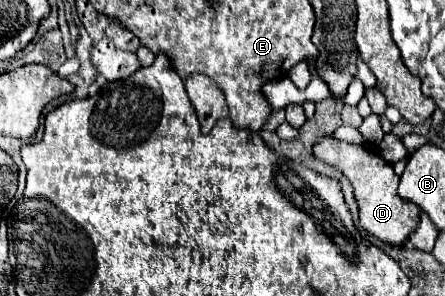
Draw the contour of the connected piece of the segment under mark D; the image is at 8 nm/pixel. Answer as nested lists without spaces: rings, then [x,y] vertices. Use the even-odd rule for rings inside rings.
[[[327,135],[319,143],[315,143],[313,155],[341,169],[343,175],[349,177],[355,189],[355,197],[361,207],[361,227],[365,231],[369,231],[371,235],[375,235],[377,239],[389,245],[403,245],[409,239],[409,235],[419,227],[419,221],[421,221],[419,207],[415,207],[413,203],[403,203],[403,199],[399,199],[397,195],[399,177],[395,175],[393,165],[381,157],[377,147],[343,143]]]

